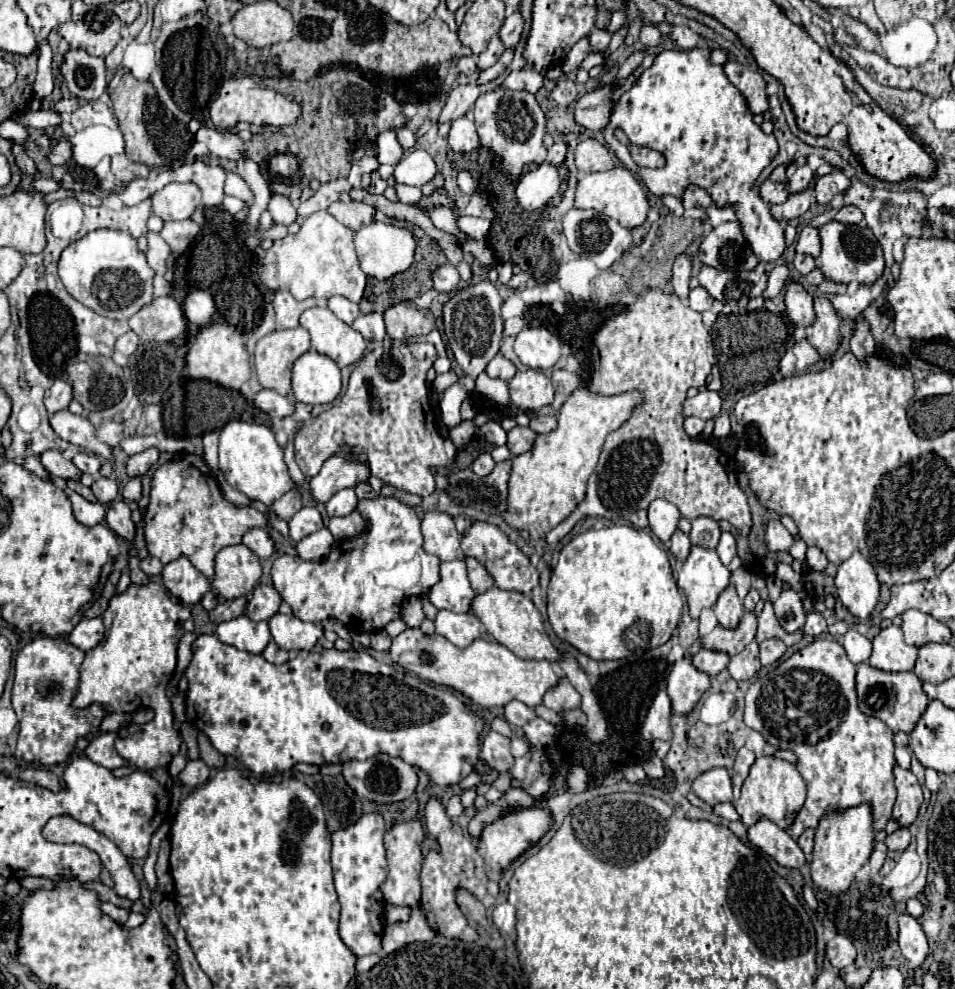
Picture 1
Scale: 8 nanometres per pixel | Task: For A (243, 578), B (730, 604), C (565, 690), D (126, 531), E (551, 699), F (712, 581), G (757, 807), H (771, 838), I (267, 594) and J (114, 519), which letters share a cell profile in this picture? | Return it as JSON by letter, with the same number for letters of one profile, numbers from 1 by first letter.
{"A":1,"B":2,"C":3,"D":4,"E":3,"F":5,"G":6,"H":7,"I":8,"J":4}

